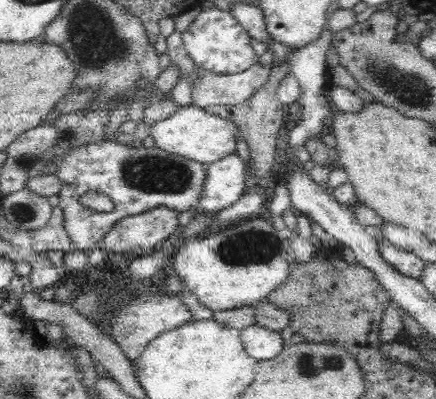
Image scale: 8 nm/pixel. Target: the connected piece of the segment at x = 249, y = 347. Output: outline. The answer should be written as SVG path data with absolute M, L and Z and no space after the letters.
M258 323L239 330L243 348L257 361L265 361L277 357L285 347L279 331L261 327Z

